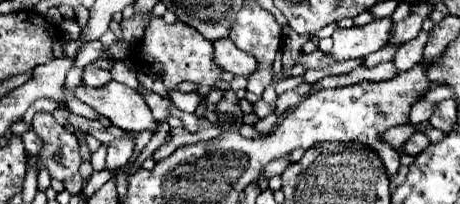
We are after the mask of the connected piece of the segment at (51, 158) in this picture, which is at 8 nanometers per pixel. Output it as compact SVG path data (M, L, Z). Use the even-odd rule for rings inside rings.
M35 113L33 131L43 141L39 155L35 155L35 167L41 171L45 167L51 179L67 181L71 179L81 165L79 143L73 133L59 125L49 113Z

